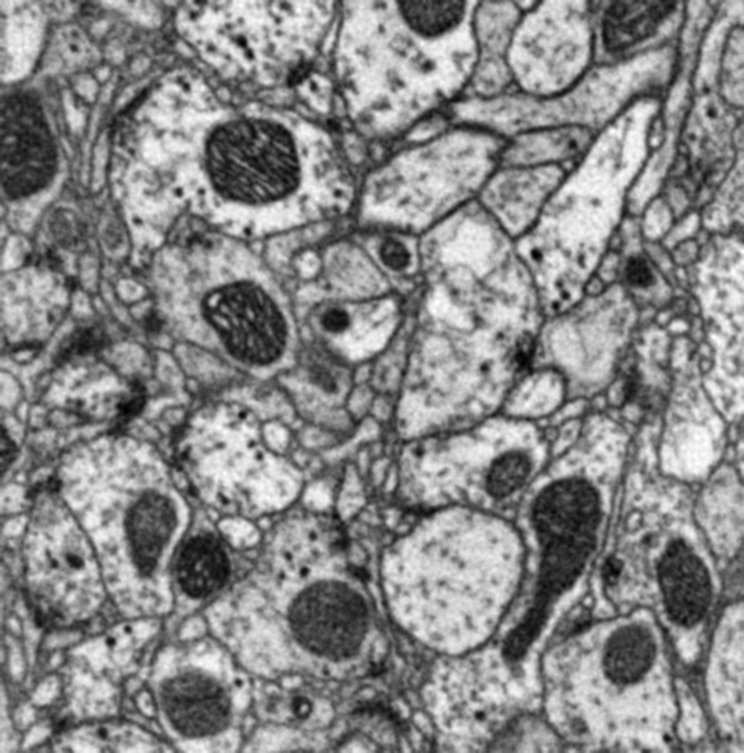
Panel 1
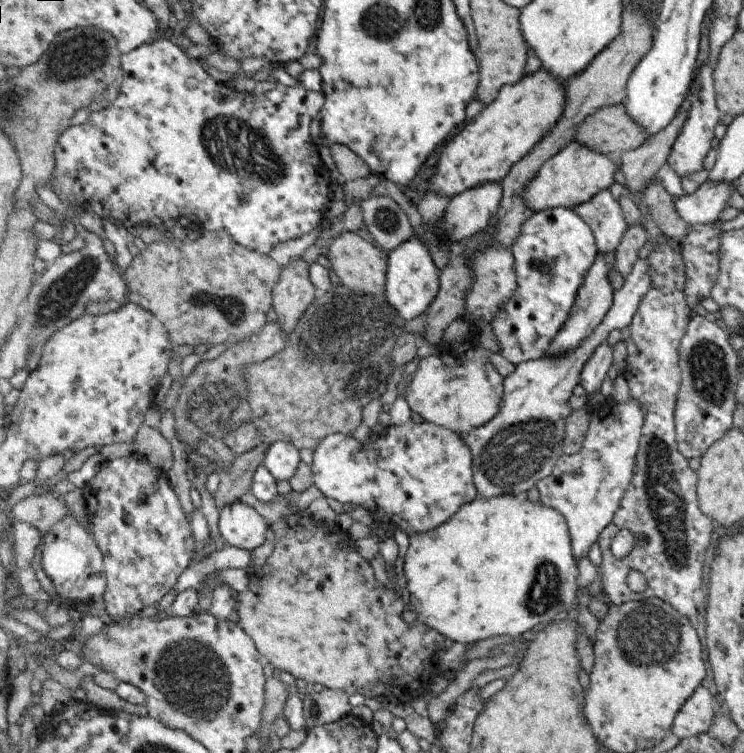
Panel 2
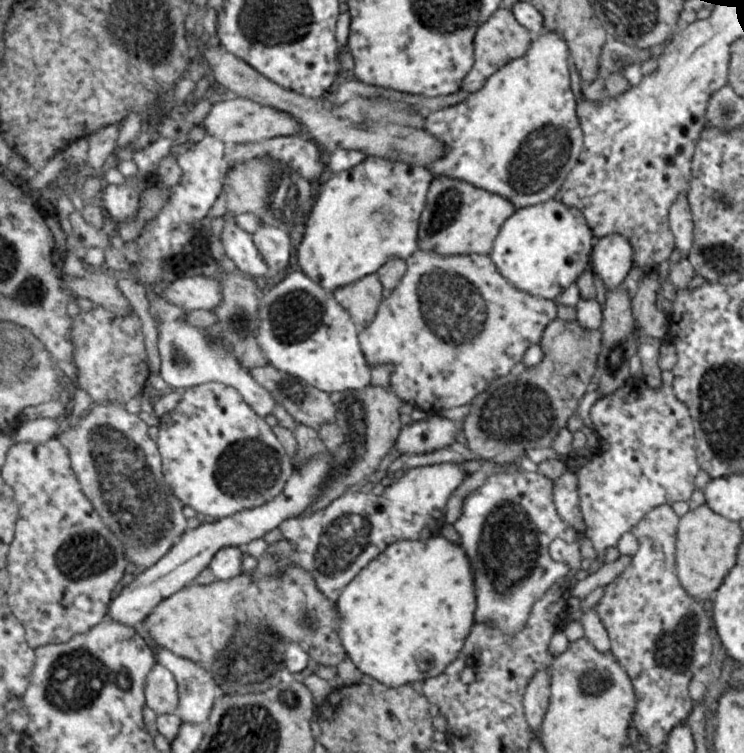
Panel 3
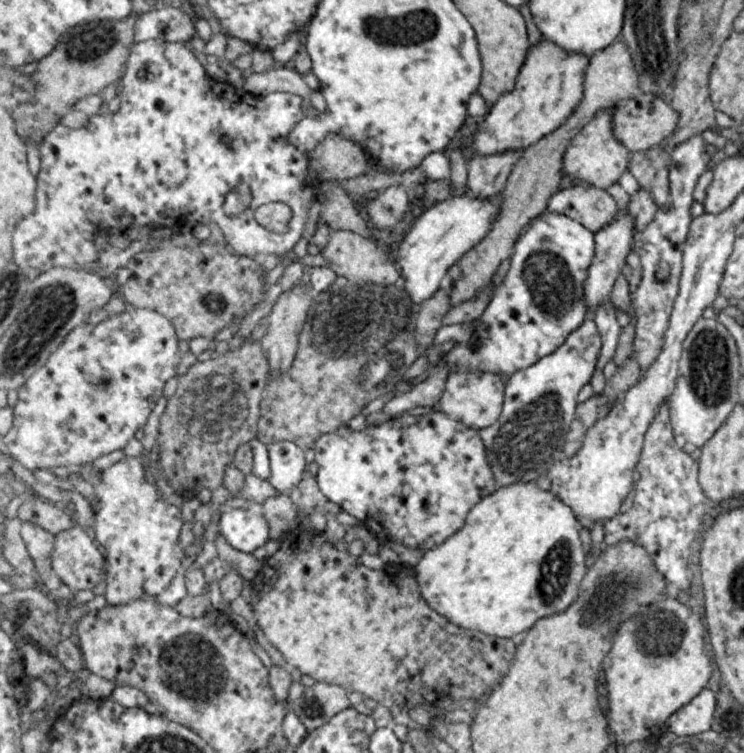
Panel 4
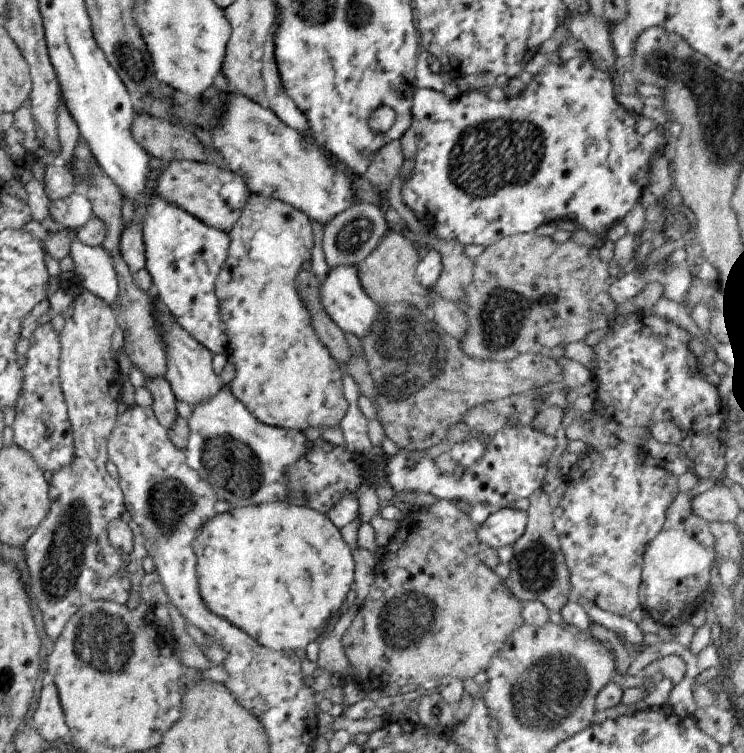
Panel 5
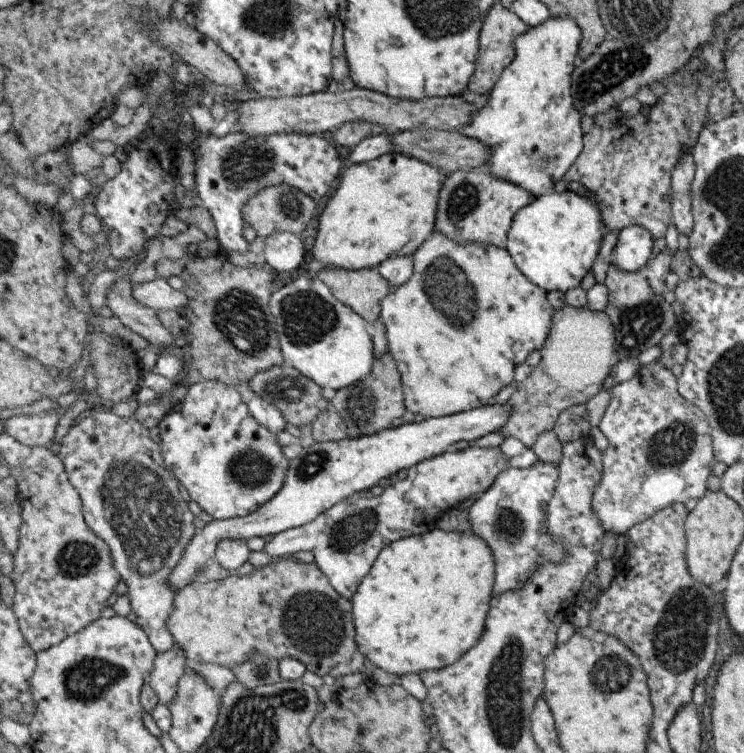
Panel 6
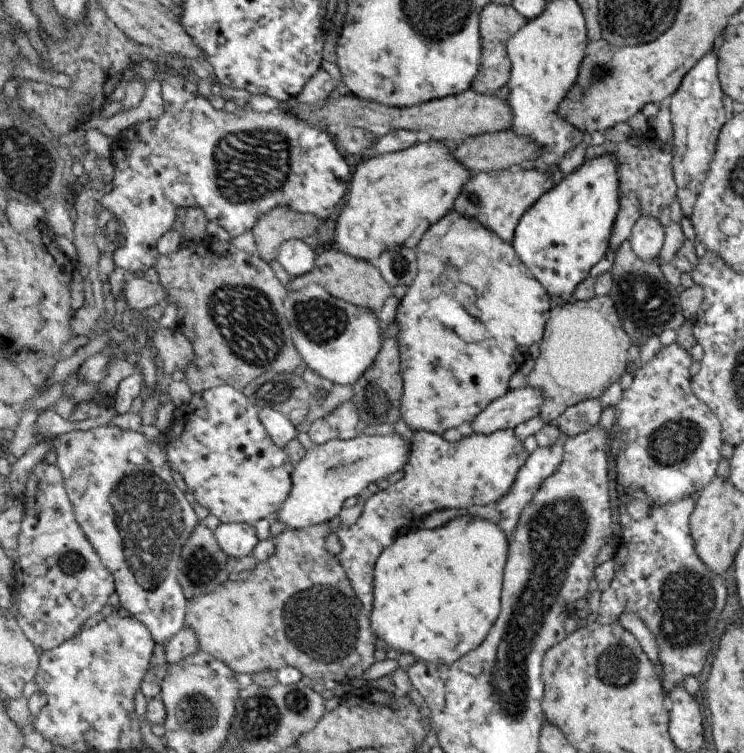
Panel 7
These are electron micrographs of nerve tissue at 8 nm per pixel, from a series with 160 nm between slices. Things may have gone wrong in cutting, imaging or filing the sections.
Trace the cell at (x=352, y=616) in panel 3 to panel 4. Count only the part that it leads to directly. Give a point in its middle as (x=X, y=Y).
(x=520, y=559)

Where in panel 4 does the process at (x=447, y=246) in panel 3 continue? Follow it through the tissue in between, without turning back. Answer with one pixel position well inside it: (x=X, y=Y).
(x=597, y=157)

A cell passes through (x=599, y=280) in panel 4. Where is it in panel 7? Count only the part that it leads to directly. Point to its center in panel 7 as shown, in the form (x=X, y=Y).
(x=516, y=407)

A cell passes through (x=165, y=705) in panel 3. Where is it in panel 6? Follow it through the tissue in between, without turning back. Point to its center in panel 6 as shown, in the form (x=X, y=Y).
(x=171, y=666)

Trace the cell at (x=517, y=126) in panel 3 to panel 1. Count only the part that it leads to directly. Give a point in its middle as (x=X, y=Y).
(x=552, y=50)

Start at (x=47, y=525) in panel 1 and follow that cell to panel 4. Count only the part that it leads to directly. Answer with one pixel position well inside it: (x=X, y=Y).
(x=78, y=560)

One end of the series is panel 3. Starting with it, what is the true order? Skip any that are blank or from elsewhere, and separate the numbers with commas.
3, 6, 7, 1, 5, 2, 4

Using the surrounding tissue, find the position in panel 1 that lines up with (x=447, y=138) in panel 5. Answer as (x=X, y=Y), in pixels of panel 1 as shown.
(x=296, y=138)

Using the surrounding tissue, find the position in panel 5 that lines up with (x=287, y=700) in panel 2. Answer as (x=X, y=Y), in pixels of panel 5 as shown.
(x=456, y=700)

